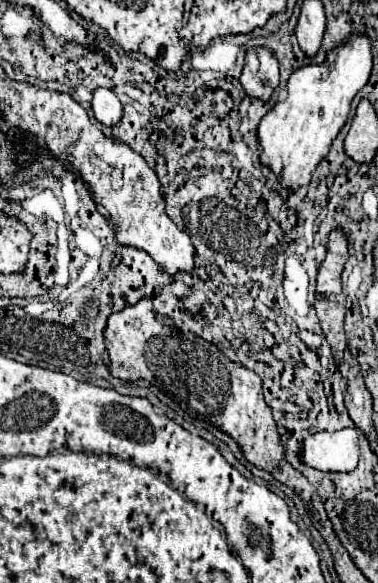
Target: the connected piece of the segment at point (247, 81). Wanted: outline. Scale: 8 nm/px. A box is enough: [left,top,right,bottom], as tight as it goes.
[239,47,279,101]

